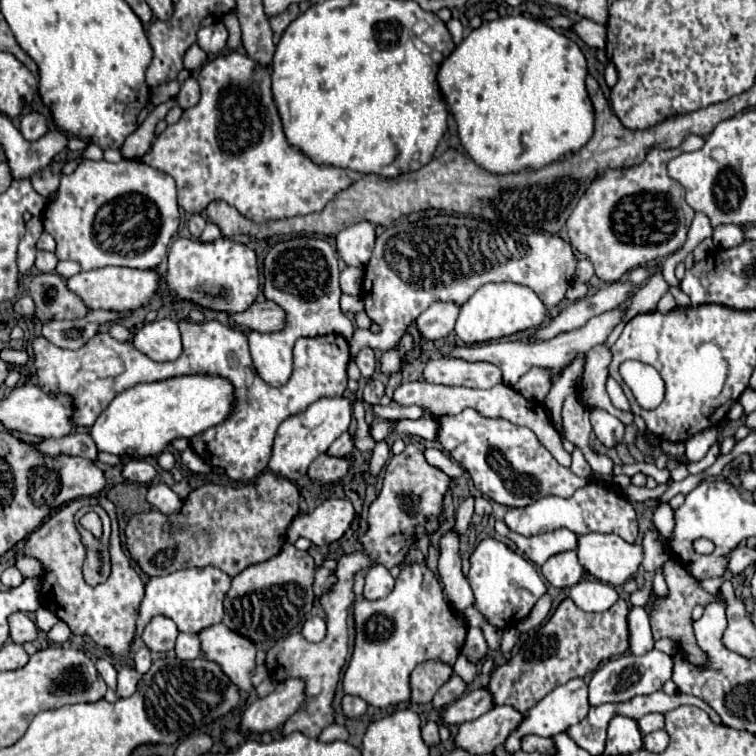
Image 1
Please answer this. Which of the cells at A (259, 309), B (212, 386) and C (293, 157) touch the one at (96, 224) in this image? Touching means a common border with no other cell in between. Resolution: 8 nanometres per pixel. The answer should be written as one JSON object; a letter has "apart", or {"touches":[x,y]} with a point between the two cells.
{"A":"apart","B":"apart","C":{"touches":[167,174]}}

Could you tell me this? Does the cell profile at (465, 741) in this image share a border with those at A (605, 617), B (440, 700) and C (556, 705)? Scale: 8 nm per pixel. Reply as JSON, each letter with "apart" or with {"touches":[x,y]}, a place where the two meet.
{"A":{"touches":[511,706]},"B":"apart","C":{"touches":[513,729]}}

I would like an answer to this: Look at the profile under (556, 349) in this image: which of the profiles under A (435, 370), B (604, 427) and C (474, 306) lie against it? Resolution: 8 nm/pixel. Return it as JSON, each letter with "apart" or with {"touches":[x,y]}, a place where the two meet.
{"A":{"touches":[480,361]},"B":"apart","C":{"touches":[489,341]}}

